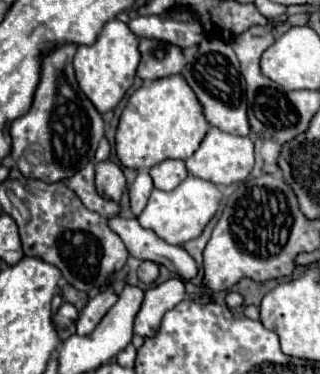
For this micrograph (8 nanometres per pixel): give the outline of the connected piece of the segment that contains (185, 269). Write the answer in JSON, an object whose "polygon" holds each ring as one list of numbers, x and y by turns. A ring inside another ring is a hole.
{"polygon":[[112,217,108,223,110,223,110,229,120,235,120,239,124,241,124,245,132,257,136,257,140,261,144,261,144,259,156,261,156,263,168,267,170,271,178,273,182,281,190,281,198,275,196,261,182,247,166,243,154,231,144,229,136,219]]}

